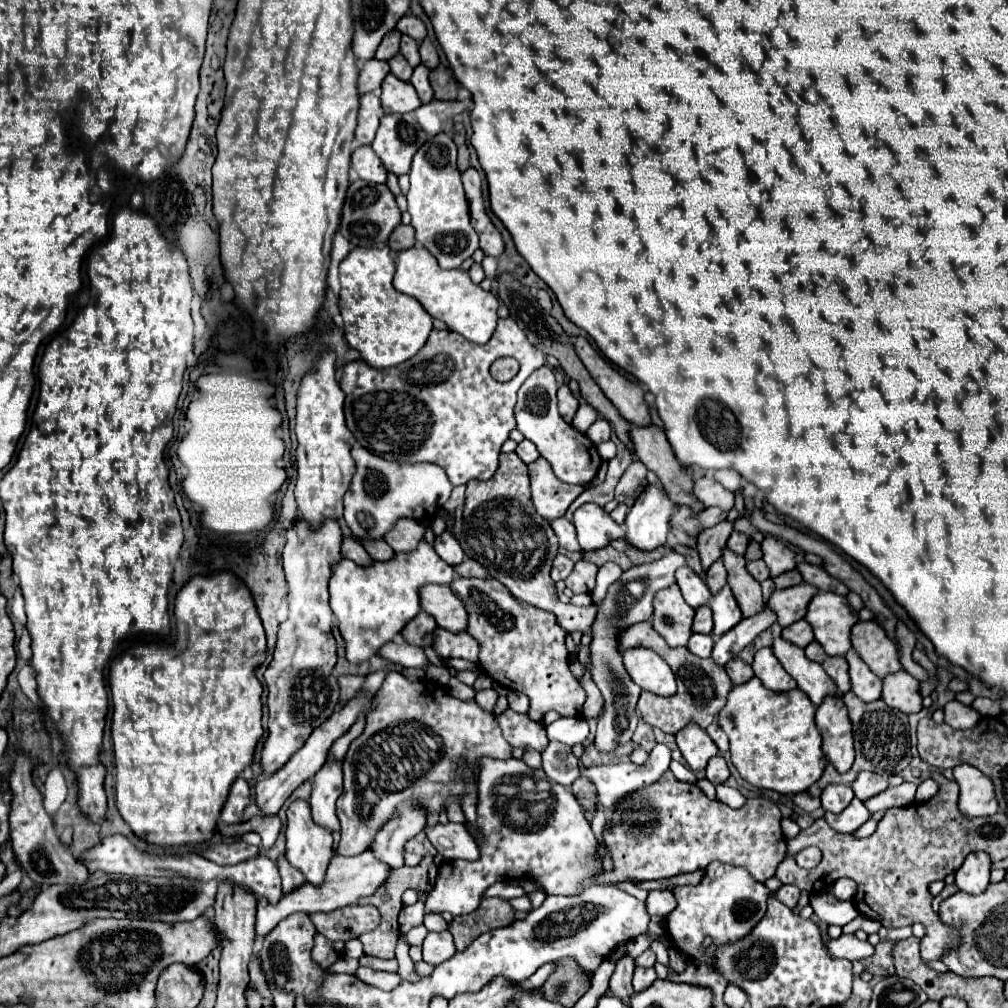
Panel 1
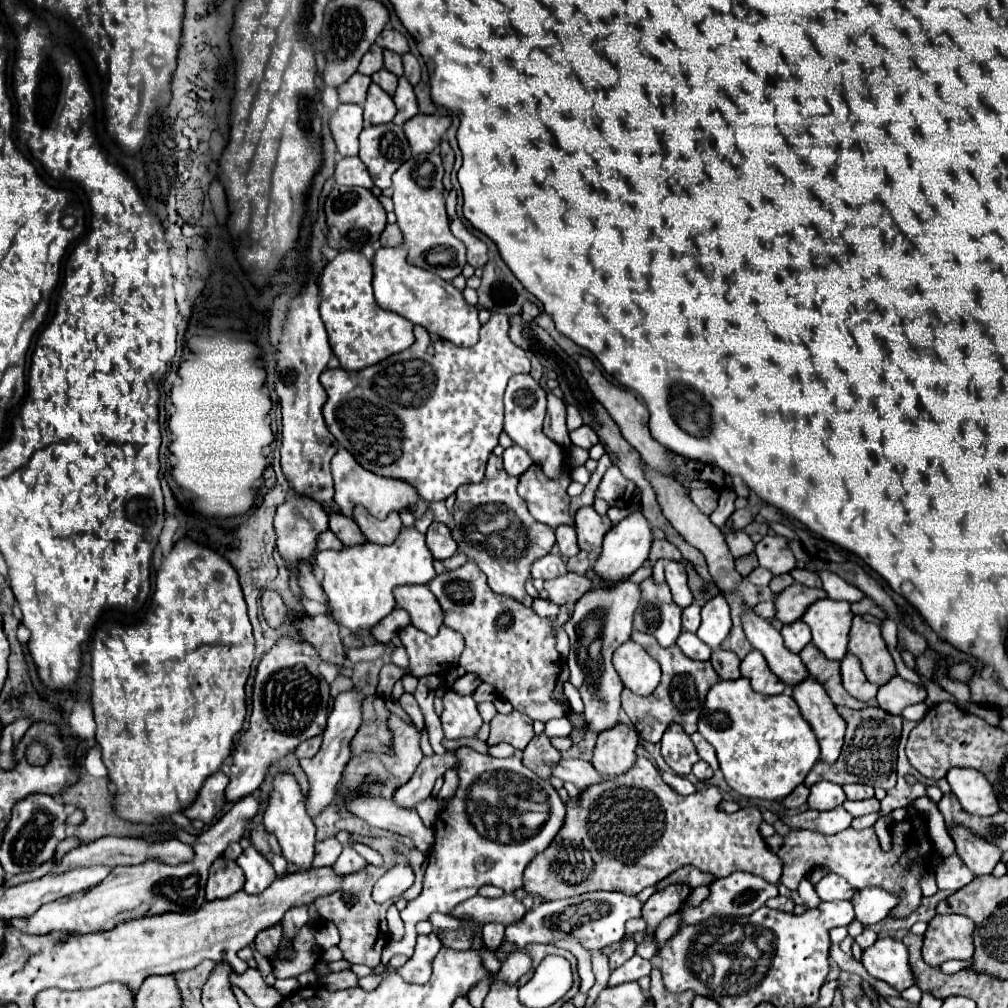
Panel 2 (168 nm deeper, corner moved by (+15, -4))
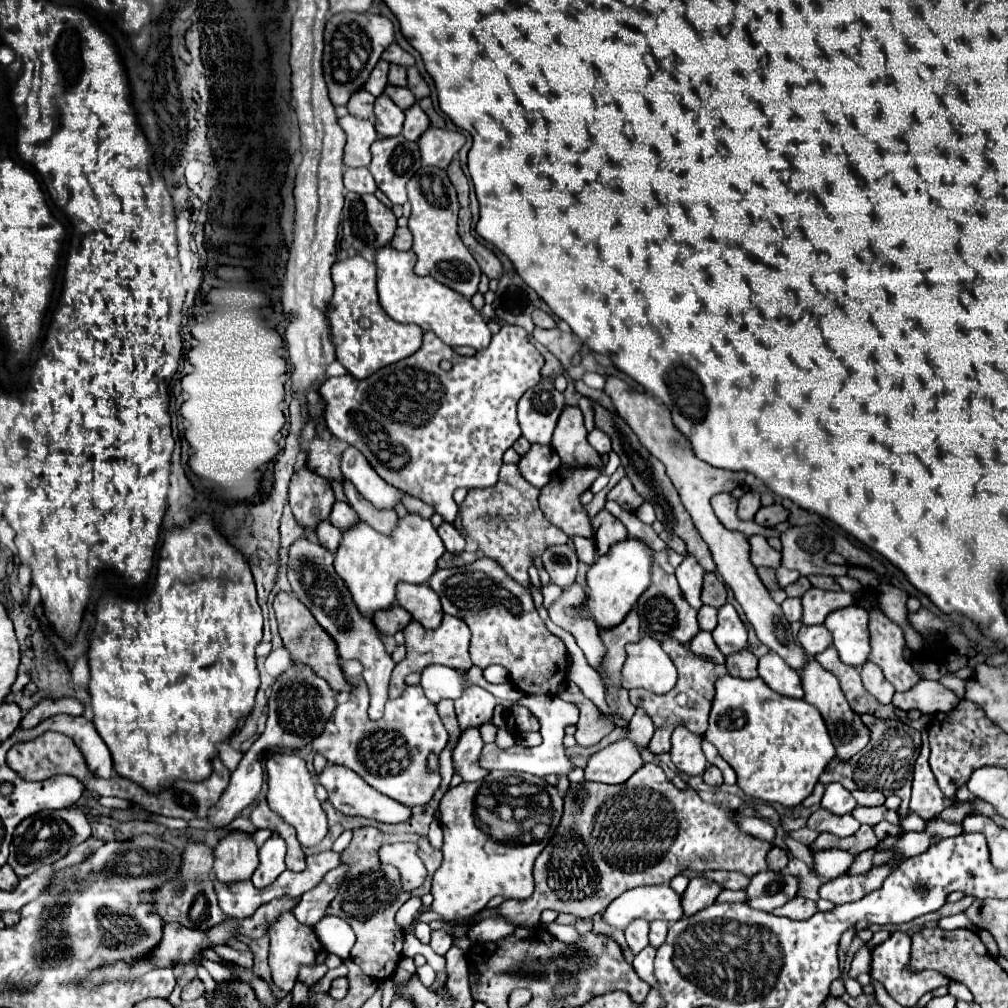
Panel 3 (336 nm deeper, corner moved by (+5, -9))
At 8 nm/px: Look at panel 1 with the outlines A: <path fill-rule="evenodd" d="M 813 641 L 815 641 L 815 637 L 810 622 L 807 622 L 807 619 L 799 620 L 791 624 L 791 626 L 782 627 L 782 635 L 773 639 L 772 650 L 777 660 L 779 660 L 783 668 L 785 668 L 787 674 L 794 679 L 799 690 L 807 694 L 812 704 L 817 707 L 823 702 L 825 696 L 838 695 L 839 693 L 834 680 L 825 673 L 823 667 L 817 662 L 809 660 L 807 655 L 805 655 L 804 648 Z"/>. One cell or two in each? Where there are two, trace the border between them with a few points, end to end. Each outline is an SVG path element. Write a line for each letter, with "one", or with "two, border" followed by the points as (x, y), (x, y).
A: two, border (781, 637), (789, 639), (803, 649)

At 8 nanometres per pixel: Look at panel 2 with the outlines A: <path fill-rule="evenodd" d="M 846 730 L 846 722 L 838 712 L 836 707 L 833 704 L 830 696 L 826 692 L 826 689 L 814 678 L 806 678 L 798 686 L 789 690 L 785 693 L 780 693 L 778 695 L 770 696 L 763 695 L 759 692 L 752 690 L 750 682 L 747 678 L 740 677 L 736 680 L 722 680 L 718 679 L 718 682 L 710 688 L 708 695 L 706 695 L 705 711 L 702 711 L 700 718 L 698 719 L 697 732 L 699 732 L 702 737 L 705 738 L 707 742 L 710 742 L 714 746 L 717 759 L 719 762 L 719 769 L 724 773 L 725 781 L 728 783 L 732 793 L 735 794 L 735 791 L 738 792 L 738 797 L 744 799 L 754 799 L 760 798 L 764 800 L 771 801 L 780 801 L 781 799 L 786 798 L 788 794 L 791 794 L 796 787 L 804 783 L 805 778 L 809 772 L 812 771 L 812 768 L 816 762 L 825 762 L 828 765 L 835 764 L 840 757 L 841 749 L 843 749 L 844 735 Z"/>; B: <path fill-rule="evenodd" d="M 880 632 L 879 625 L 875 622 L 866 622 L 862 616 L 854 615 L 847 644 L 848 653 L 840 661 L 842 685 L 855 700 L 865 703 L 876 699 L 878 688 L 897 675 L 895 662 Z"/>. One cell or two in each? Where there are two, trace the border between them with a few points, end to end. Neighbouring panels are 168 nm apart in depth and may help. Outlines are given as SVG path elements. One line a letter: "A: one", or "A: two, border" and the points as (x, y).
A: two, border (789, 691), (800, 715), (808, 723), (817, 740), (819, 760)
B: two, border (848, 653), (851, 653), (859, 662), (863, 674), (879, 686)

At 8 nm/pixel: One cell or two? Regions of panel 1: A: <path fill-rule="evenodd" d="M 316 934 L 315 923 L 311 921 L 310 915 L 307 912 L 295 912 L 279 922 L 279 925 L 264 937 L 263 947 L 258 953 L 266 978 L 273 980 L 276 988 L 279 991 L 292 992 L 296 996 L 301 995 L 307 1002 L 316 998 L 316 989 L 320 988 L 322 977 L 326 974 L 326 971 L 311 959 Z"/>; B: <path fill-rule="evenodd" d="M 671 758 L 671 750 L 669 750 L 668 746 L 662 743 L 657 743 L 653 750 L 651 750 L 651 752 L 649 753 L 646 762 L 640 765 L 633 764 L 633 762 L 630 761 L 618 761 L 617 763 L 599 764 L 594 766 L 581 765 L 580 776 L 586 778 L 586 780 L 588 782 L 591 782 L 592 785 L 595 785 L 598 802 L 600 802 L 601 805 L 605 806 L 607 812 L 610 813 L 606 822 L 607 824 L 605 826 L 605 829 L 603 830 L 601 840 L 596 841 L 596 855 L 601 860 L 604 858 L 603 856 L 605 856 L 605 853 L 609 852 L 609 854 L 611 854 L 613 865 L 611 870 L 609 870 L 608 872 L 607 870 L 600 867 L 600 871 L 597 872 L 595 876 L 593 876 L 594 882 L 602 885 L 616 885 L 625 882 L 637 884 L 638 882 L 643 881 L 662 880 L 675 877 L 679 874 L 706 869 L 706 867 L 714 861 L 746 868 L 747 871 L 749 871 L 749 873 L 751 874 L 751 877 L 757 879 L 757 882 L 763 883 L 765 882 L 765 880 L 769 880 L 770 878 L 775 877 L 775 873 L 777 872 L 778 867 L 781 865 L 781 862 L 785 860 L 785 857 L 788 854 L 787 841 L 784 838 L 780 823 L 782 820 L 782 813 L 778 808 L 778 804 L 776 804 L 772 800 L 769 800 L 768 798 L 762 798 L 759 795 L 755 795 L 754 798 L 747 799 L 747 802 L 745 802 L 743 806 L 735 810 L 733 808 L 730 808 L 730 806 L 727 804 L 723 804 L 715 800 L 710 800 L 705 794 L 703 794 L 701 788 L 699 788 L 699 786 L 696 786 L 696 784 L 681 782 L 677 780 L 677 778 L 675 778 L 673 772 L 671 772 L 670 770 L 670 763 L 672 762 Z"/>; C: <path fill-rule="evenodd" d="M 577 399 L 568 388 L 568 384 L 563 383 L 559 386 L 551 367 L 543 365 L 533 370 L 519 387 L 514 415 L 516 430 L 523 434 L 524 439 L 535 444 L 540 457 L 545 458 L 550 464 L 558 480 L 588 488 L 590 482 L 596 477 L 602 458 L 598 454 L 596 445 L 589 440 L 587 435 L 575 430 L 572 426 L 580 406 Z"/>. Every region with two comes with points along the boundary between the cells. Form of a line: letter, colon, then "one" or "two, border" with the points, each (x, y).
A: one
B: two, border (669, 769), (652, 783), (627, 793), (613, 806), (610, 813)
C: two, border (559, 386), (556, 392), (557, 410), (571, 424)

